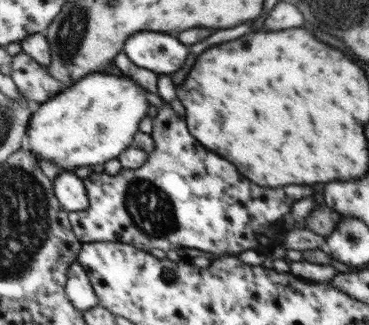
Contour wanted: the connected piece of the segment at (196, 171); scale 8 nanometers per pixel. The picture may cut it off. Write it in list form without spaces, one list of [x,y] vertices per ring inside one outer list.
[[[163,101],[163,106],[158,108],[159,114],[154,120],[152,120],[152,132],[151,136],[154,138],[155,148],[154,151],[148,154],[148,158],[145,164],[137,169],[127,169],[122,167],[122,170],[115,175],[109,175],[106,173],[92,173],[92,175],[84,179],[84,186],[86,186],[86,196],[88,196],[89,206],[85,210],[76,211],[69,216],[69,222],[72,226],[72,230],[81,243],[93,243],[96,241],[106,242],[123,242],[126,244],[132,244],[134,247],[150,253],[151,248],[160,248],[167,252],[168,250],[178,250],[179,248],[196,248],[196,250],[202,250],[202,252],[210,252],[210,254],[219,255],[238,255],[241,256],[245,250],[257,250],[257,248],[264,248],[270,244],[270,240],[274,236],[278,236],[282,232],[284,227],[283,219],[284,215],[291,212],[290,206],[300,200],[300,198],[306,198],[312,194],[312,188],[310,186],[284,186],[284,188],[262,188],[254,182],[250,182],[246,176],[242,176],[228,160],[216,156],[214,152],[210,152],[204,146],[201,146],[190,134],[188,128],[186,128],[186,121],[180,119],[176,112],[171,108],[170,104]]]

